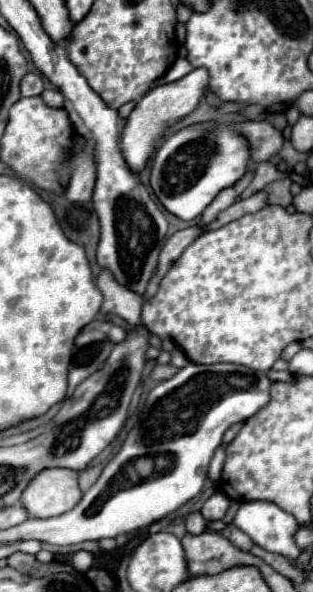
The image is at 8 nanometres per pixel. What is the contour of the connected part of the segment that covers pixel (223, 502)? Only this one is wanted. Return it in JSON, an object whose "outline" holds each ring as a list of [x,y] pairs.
{"outline":[[[214,493],[210,499],[206,499],[202,507],[204,519],[222,519],[226,515],[226,509],[230,505],[230,499],[224,493]]]}

